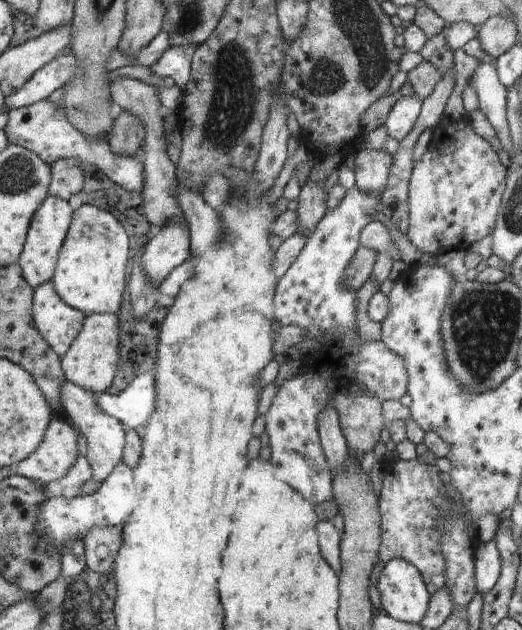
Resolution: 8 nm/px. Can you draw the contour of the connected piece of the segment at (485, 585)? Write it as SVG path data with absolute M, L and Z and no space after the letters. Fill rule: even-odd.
M493 539L481 542L476 559L478 586L482 595L489 591L498 580L501 569L500 553Z

